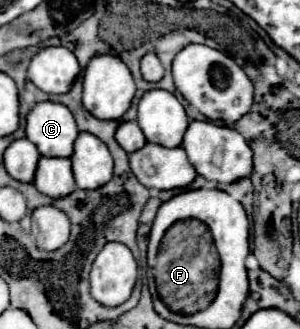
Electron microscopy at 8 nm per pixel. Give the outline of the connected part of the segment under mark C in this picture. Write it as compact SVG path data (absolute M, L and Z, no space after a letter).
M39 102L27 114L25 136L43 156L71 156L77 134L73 114L59 102Z

